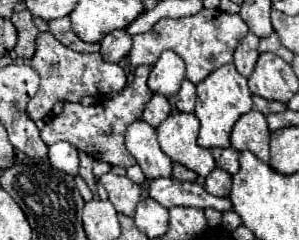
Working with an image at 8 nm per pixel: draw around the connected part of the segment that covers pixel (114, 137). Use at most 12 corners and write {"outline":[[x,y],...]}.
{"outline":[[152,65],[104,103],[64,101],[40,131],[52,145],[68,141],[94,159],[124,169],[128,125],[152,97]]}

